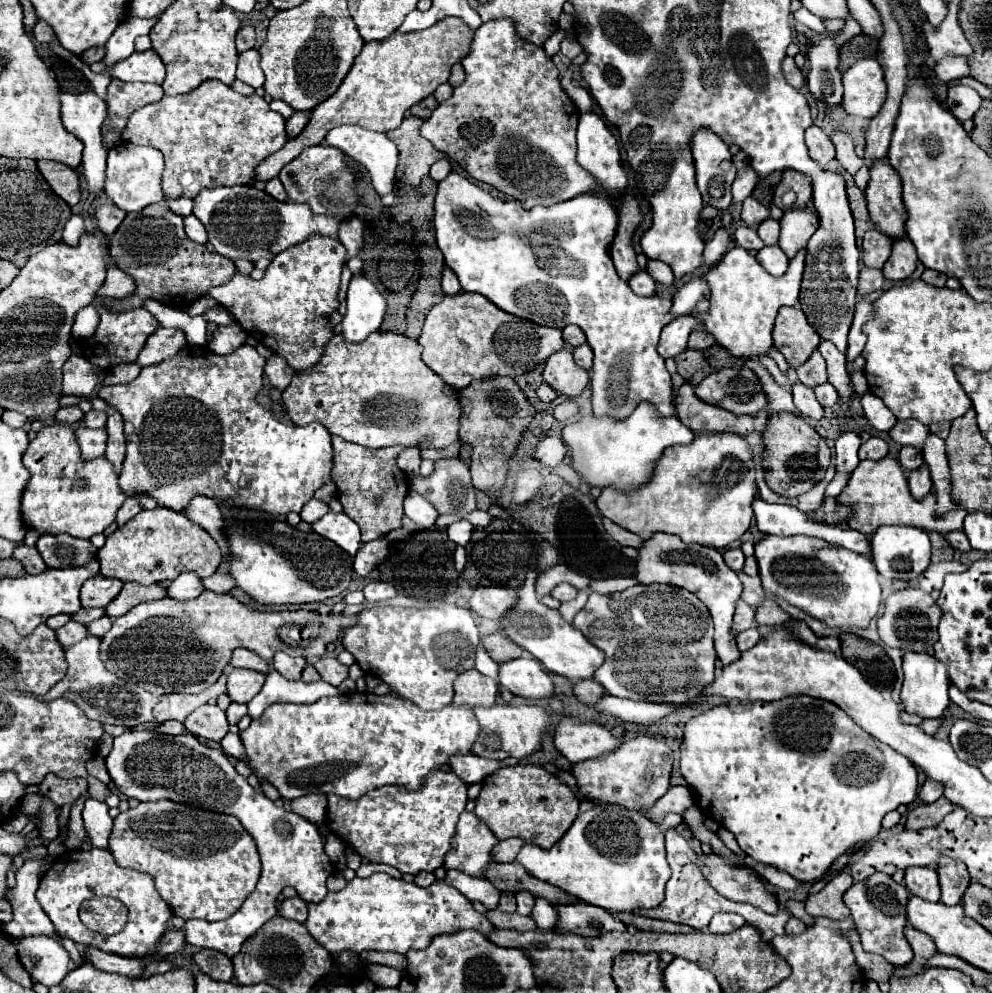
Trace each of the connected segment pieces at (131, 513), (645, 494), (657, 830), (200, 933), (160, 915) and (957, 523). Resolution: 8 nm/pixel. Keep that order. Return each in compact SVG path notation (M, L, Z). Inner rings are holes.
M133 503L133 505L123 505L121 509L119 509L119 513L117 513L117 527L123 527L131 517L135 517L137 513L141 511L141 507L139 507L139 503Z
M713 433L697 435L693 443L683 447L669 447L657 461L657 473L649 481L647 489L639 493L617 493L615 489L603 489L597 497L597 507L601 515L609 517L613 523L627 531L633 531L641 539L651 537L655 531L665 531L679 535L685 543L701 543L715 549L725 549L729 543L737 541L751 525L753 509L751 503L757 497L755 465L749 443L737 433Z
M597 805L585 813L579 813L571 829L551 849L541 849L533 843L525 843L519 851L519 865L533 877L547 881L585 903L593 903L611 913L635 911L657 907L665 897L665 883L671 877L671 869L665 857L665 827L649 821L639 811L631 811L619 805Z
M125 731L115 737L113 749L105 759L107 771L115 787L139 801L161 801L169 799L175 803L185 803L217 813L235 815L245 831L257 843L263 871L255 891L245 899L241 909L223 921L201 921L189 919L185 923L187 941L197 947L211 947L227 957L241 951L241 945L255 935L263 923L275 915L275 901L283 887L291 885L297 889L299 897L307 903L317 903L325 899L325 881L335 873L336 868L323 851L323 837L315 823L303 819L301 815L287 811L267 799L263 793L255 791L243 775L235 771L227 755L219 749L211 749L199 743L193 735L161 735L155 731Z
M97 847L89 851L73 849L55 857L51 869L41 877L37 889L37 901L43 907L43 911L49 915L59 937L69 937L75 943L91 945L105 953L115 953L121 957L153 957L157 943L167 931L169 919L173 917L173 909L153 887L151 875L119 867L109 849L97 849ZM101 895L115 897L129 909L127 925L123 927L123 931L115 935L99 935L87 929L79 919L79 905L85 899L101 897Z
M883 457L879 461L861 461L857 469L851 473L851 479L847 487L843 489L843 493L837 497L837 501L843 505L855 507L855 515L849 519L849 527L865 535L871 535L879 525L887 525L887 523L913 525L913 527L923 527L923 529L937 531L937 533L949 533L949 531L961 529L963 519L965 519L965 509L953 509L953 511L939 515L937 501L933 495L921 501L913 499L907 487L907 479L901 471L901 465L891 457Z

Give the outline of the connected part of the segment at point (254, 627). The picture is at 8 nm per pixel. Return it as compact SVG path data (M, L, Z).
M203 591L193 601L173 601L171 597L163 597L151 603L139 603L123 617L113 621L113 627L101 637L101 661L107 671L115 673L119 679L141 685L153 695L163 693L201 693L209 685L217 681L223 669L229 663L233 649L245 647L265 661L273 659L277 651L287 651L289 655L299 657L323 657L325 645L335 641L339 633L353 625L355 617L343 615L319 615L315 611L305 609L279 609L279 611L259 611L241 605L231 595L217 595L213 591Z

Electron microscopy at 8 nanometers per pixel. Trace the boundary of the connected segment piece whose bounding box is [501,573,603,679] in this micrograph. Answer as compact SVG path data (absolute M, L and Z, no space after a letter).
M535 573L527 575L523 587L517 589L517 603L503 615L501 633L517 643L521 649L529 651L543 667L551 673L563 675L567 679L591 679L595 669L601 665L601 651L591 645L575 627L571 627L557 609L549 609L535 591Z

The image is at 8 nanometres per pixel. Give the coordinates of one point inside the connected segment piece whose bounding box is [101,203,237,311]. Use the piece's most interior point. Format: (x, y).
(151, 246)

